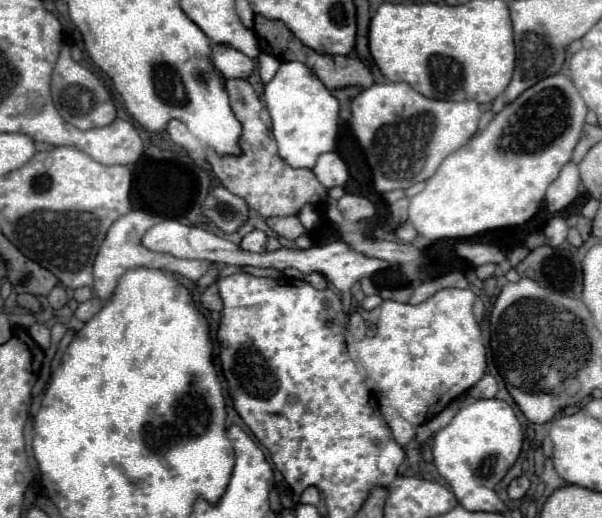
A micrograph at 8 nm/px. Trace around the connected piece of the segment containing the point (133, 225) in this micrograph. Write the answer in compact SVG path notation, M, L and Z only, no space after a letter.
M132 210L130 214L120 216L110 226L110 230L108 230L100 250L98 250L98 256L94 260L94 294L98 298L102 298L102 300L104 298L112 298L114 288L116 288L120 276L126 274L132 268L156 268L156 270L164 270L164 272L170 272L170 274L180 274L180 276L184 276L188 280L198 280L212 266L212 262L206 262L206 260L176 258L176 256L170 256L170 254L164 254L164 252L152 252L146 246L142 246L142 236L154 224L158 224L160 220L162 220L160 216L148 214L144 210Z

